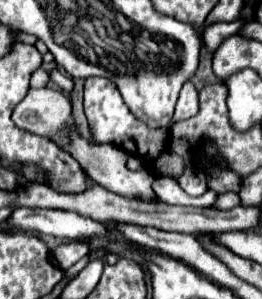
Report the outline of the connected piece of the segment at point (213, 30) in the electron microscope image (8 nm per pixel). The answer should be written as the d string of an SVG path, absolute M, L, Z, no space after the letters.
M237 20L237 22L229 22L229 24L223 24L223 22L213 22L205 28L205 34L203 34L203 42L207 46L209 52L213 52L217 46L221 46L221 42L233 34L239 32L239 28L245 24L245 20Z

